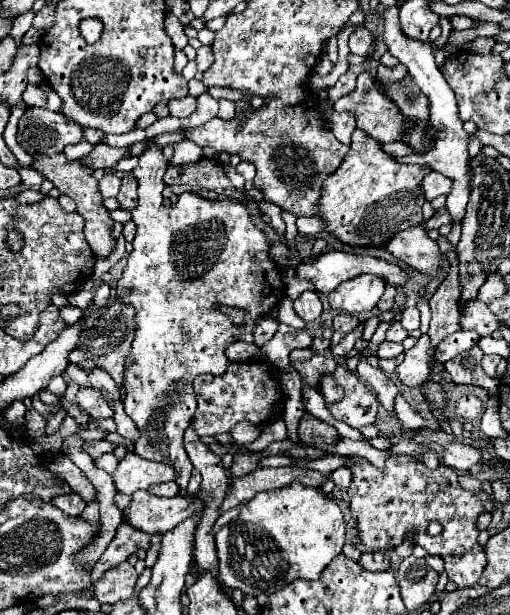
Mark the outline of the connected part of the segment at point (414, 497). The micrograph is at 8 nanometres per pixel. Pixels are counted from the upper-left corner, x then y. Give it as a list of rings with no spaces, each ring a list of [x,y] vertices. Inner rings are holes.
[[[390,454],[384,468],[372,466],[366,458],[352,458],[348,468],[352,470],[352,486],[348,488],[350,510],[364,546],[372,550],[392,550],[402,544],[410,528],[416,528],[414,542],[426,548],[428,554],[440,554],[444,558],[452,582],[458,586],[474,586],[474,582],[478,582],[486,566],[486,554],[476,542],[476,520],[484,512],[484,504],[472,492],[460,488],[452,468],[440,464],[430,470],[404,454]],[[432,520],[442,524],[444,530],[440,536],[426,534],[426,526]]]

